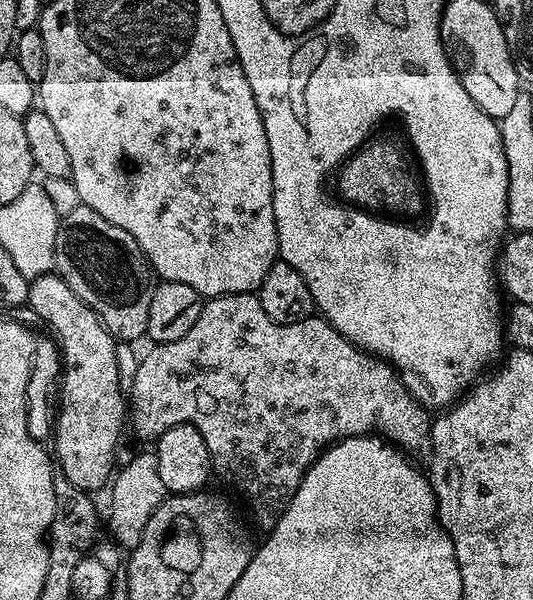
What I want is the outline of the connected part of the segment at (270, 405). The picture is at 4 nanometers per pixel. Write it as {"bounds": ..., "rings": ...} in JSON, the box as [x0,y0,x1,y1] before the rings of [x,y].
{"bounds":[131,293,433,532],"rings":[[[256,293],[247,294],[221,294],[217,298],[210,298],[202,305],[199,312],[199,320],[191,324],[191,328],[179,340],[170,342],[159,342],[148,347],[150,350],[146,354],[140,355],[137,371],[131,383],[133,398],[131,394],[131,430],[141,438],[156,440],[161,437],[167,428],[178,426],[179,424],[190,424],[201,433],[203,440],[207,444],[214,475],[217,474],[225,482],[230,482],[239,493],[245,497],[245,502],[249,505],[249,510],[253,513],[253,518],[262,526],[265,532],[272,530],[273,525],[283,516],[283,512],[289,506],[289,502],[295,496],[295,492],[301,486],[301,481],[305,479],[305,474],[321,451],[332,446],[334,442],[341,441],[342,438],[358,438],[364,434],[376,432],[380,437],[390,441],[398,450],[404,452],[410,459],[428,459],[433,452],[433,422],[429,418],[430,411],[421,403],[417,402],[411,392],[403,383],[396,370],[388,362],[364,351],[360,346],[354,346],[348,338],[343,337],[329,322],[320,316],[314,316],[307,320],[299,320],[290,326],[279,324],[263,312],[263,304]]]}

